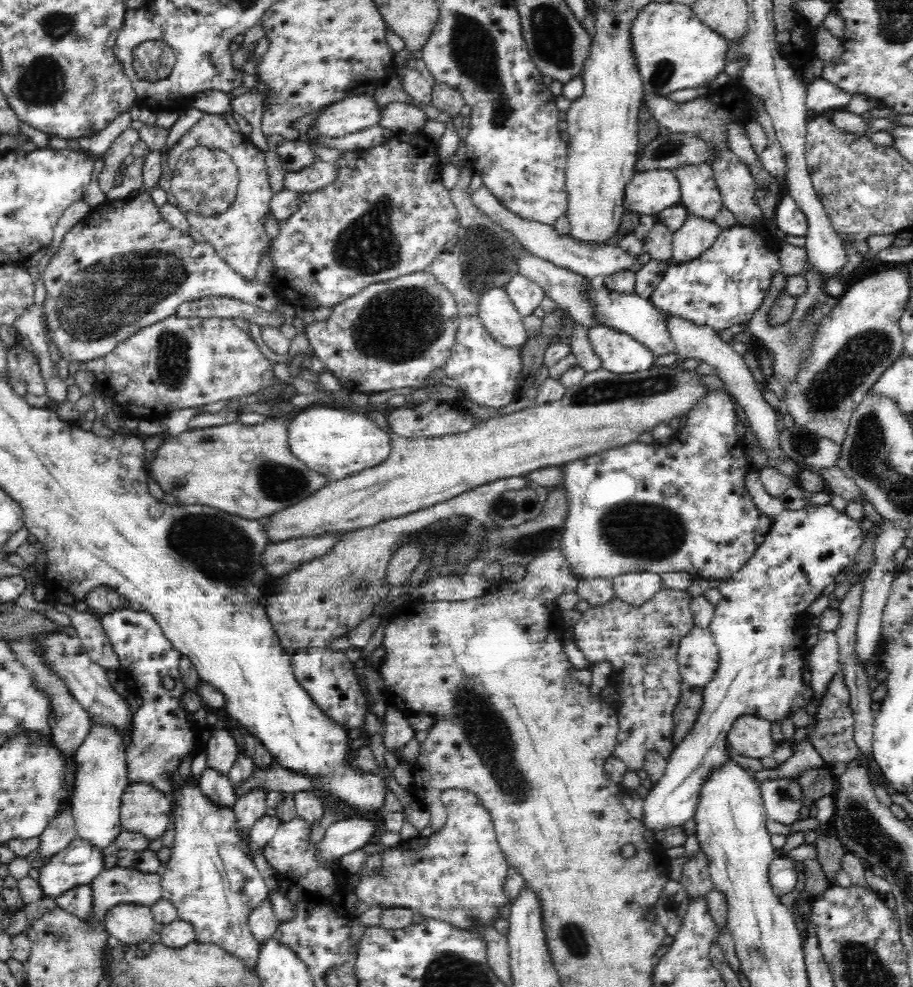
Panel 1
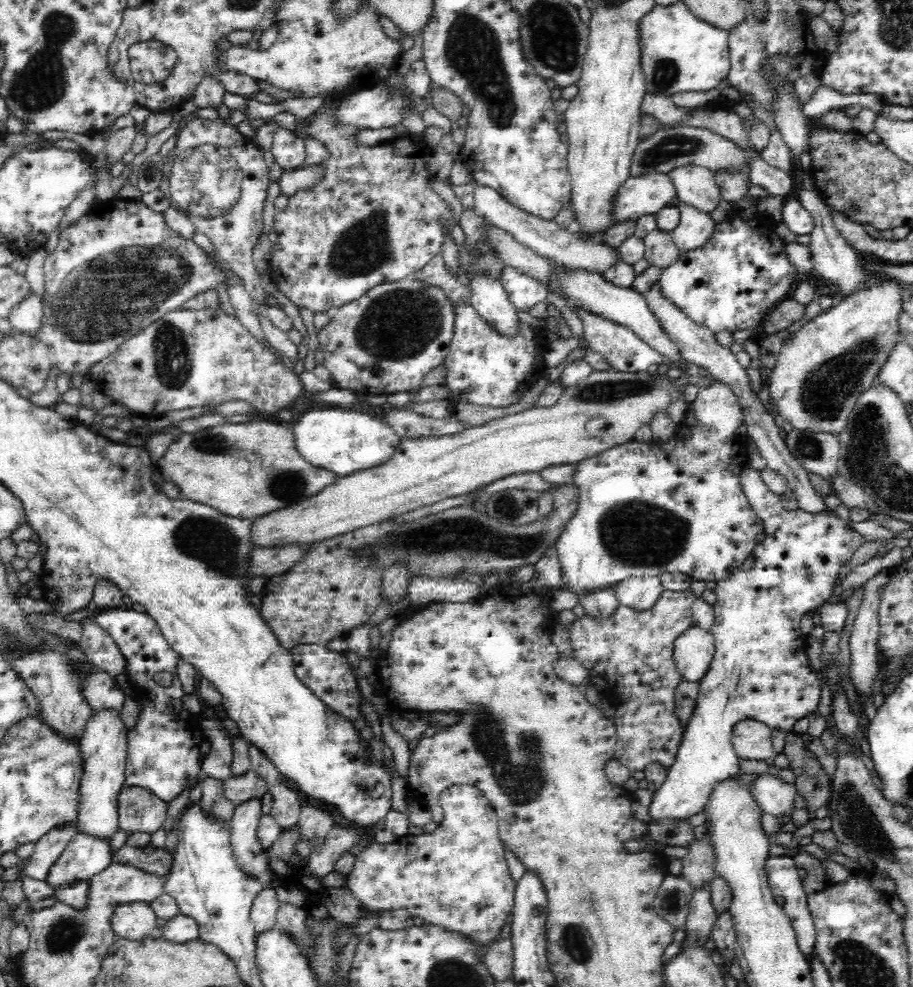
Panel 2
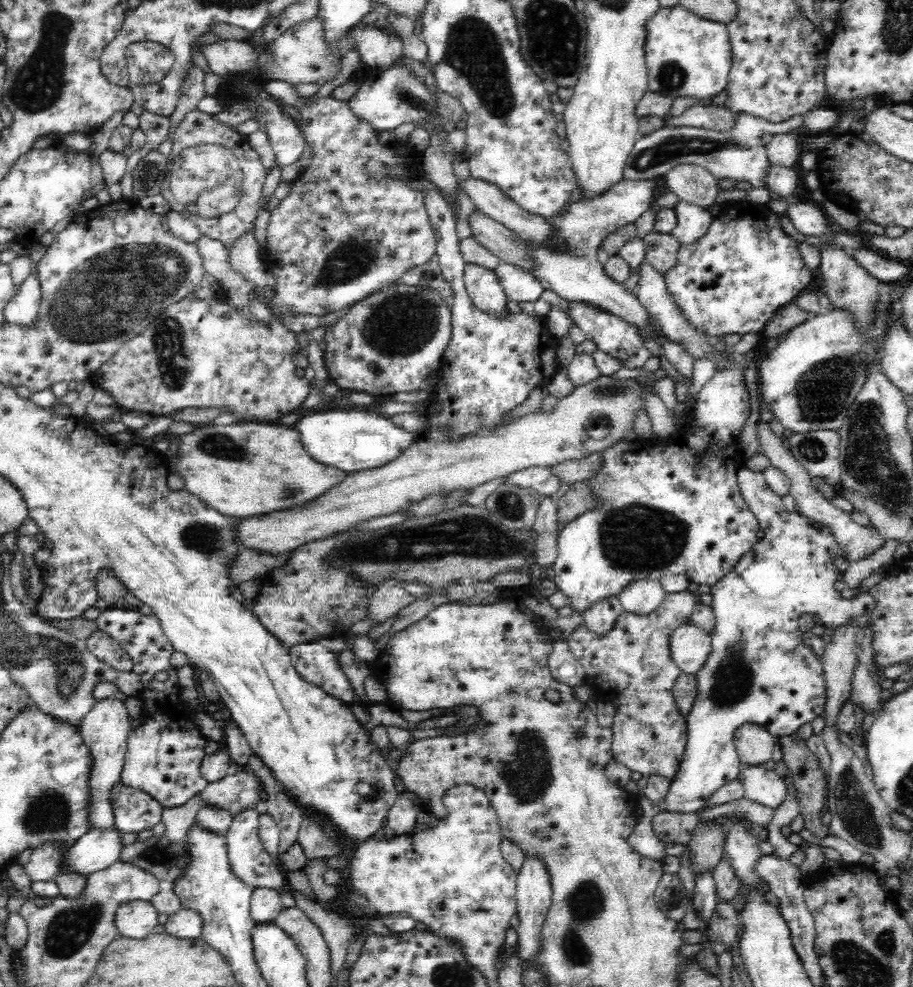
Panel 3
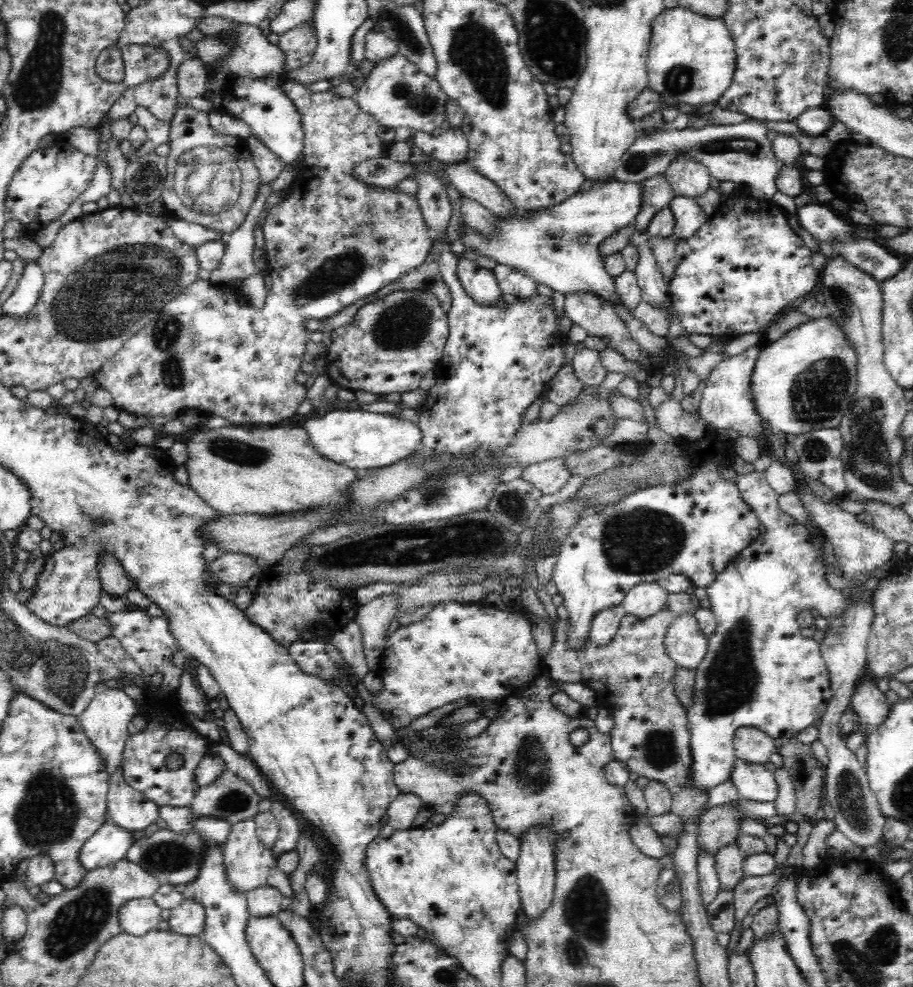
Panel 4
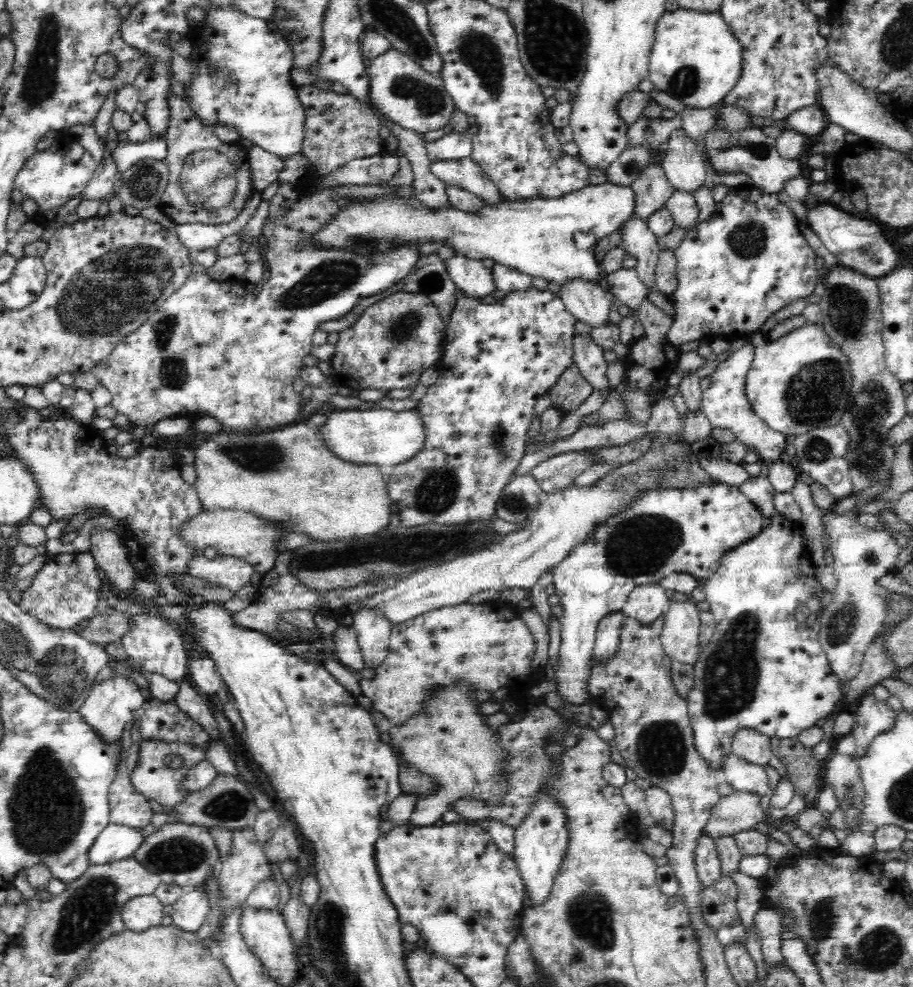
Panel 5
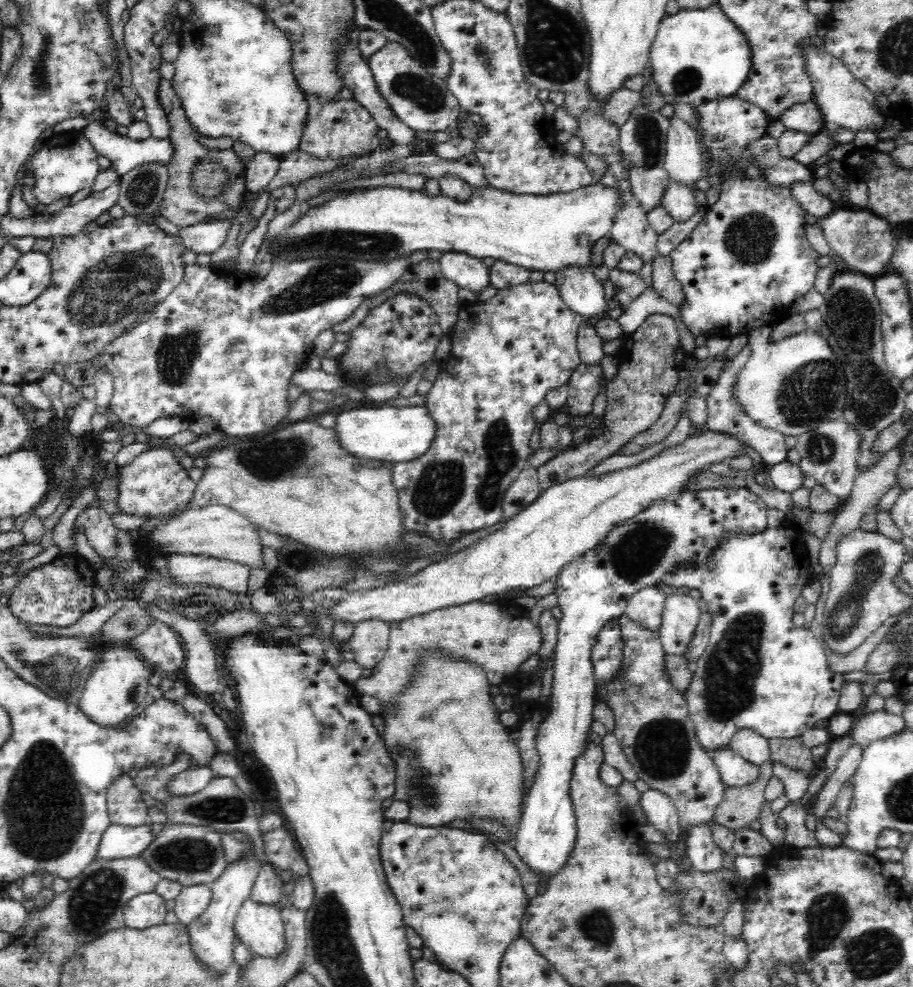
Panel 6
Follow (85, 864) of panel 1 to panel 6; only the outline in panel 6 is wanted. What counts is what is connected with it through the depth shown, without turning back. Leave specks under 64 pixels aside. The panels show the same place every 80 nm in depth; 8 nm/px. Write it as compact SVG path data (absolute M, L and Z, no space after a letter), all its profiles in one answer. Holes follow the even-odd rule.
M111 824L98 842L96 858L121 859L138 857L155 839L150 824L144 826L121 826Z

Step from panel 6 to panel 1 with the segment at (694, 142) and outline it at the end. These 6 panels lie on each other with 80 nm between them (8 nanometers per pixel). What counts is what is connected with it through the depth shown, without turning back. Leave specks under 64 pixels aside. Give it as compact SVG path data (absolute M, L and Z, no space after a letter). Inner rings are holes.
M708 163L686 164L674 170L681 188L681 205L689 215L714 222L723 201Z

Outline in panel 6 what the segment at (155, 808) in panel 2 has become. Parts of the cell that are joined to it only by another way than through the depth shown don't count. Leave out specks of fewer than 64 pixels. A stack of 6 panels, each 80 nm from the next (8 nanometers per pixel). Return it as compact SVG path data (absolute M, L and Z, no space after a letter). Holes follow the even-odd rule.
M128 773L120 774L107 790L107 809L111 824L130 827L149 824L149 806L145 799Z

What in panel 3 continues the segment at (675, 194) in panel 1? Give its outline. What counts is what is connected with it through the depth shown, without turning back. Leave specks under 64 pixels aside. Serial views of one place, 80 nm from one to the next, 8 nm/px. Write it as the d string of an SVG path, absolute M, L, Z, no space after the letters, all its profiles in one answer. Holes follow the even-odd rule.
M656 176L650 178L650 180L630 180L622 179L619 183L615 183L610 187L610 190L604 191L601 195L595 196L594 199L574 202L570 206L563 207L563 210L552 220L552 226L554 226L554 234L558 236L560 244L562 244L562 252L552 252L550 248L544 248L546 244L532 244L525 243L525 240L520 238L520 241L524 242L524 249L528 252L528 257L531 257L532 270L531 274L542 284L544 291L554 291L560 298L566 299L568 302L586 303L586 305L593 306L600 311L608 312L610 315L614 315L622 321L632 325L638 331L638 334L648 335L652 338L652 341L658 341L661 347L661 355L676 368L681 376L685 376L687 381L693 374L694 360L683 351L683 349L676 343L667 340L666 336L662 332L657 332L647 308L639 301L636 292L626 291L623 284L616 283L612 278L609 278L603 270L603 265L598 261L598 248L602 245L602 240L606 238L608 234L614 233L621 226L626 226L631 223L635 223L642 214L650 212L656 199L668 192L668 186L663 177Z

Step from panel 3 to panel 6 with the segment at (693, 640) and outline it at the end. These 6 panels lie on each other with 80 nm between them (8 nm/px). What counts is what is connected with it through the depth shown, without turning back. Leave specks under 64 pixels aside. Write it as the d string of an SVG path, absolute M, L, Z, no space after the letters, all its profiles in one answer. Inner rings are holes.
M674 594L666 597L658 633L667 655L685 658L701 614L697 600L690 595Z

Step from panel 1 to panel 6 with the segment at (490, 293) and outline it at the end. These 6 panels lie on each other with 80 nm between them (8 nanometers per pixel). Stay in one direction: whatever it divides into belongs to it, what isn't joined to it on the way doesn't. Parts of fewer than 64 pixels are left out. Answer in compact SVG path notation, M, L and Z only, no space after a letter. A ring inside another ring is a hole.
M445 252L439 262L446 279L460 289L468 289L479 295L491 286L490 268L485 266L482 259L462 252Z

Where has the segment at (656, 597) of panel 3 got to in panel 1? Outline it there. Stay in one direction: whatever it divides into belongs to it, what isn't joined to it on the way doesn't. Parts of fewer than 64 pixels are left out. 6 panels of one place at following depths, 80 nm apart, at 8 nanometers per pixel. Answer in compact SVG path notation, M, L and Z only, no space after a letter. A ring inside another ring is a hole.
M648 571L624 573L613 578L614 594L632 606L644 605L662 588L661 575Z

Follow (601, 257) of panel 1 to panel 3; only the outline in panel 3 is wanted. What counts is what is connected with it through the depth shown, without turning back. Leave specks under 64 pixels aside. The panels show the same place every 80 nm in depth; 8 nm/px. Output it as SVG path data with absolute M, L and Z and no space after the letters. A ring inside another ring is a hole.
M470 177L459 185L472 198L476 209L474 214L484 214L512 230L525 243L550 244L550 222L539 215L528 213L518 207L504 192L493 184Z

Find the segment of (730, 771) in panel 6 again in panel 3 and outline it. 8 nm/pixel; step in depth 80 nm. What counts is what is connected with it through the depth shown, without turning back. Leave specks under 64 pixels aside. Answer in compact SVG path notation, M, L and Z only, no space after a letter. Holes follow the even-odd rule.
M761 765L743 766L739 778L744 785L744 796L766 808L776 810L788 796L784 779Z

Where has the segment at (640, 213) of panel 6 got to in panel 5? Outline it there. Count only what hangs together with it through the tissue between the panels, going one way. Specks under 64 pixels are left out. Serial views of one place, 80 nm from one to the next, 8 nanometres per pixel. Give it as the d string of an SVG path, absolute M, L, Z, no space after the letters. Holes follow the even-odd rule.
M632 215L630 220L626 220L618 232L622 238L622 248L637 258L637 266L634 270L639 280L647 287L647 295L652 290L658 291L655 286L655 270L661 250L656 236L650 232L648 225L635 215Z

